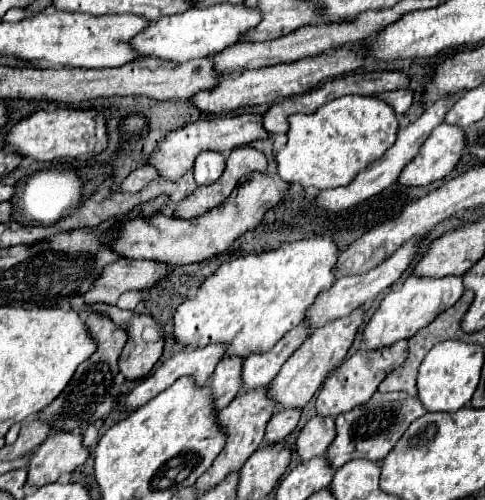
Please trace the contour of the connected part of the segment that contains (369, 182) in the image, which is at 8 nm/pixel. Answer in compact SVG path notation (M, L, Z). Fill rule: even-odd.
M445 96L445 98L441 98L439 102L431 104L413 124L409 124L407 128L399 130L395 144L383 154L383 158L375 160L375 162L369 164L365 170L361 170L361 172L357 174L357 178L355 178L351 184L341 186L341 188L333 188L333 190L321 190L321 192L317 194L317 198L315 198L315 208L329 210L329 212L341 212L341 210L347 210L347 208L351 208L351 206L357 206L357 204L365 202L367 198L371 198L371 196L379 194L381 190L385 190L387 186L391 186L391 184L397 180L397 176L401 174L401 170L405 168L405 164L417 154L419 146L427 140L427 136L431 134L431 130L443 122L445 112L455 104L455 100L457 100L457 98Z

